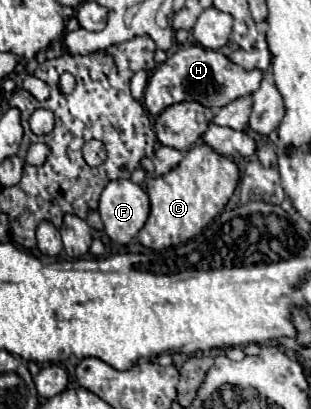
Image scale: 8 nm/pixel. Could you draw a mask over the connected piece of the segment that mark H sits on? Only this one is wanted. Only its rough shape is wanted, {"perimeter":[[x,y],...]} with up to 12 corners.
{"perimeter":[[180,48],[152,72],[146,108],[210,110],[258,90],[266,72],[218,50]]}

